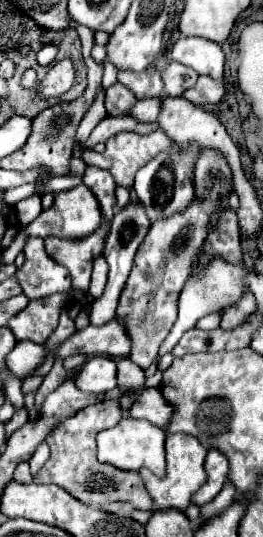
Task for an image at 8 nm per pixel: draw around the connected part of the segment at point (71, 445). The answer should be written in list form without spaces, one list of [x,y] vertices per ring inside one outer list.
[[[103,400],[97,404],[87,406],[85,410],[79,410],[79,414],[67,418],[57,426],[49,436],[47,444],[51,448],[51,458],[45,462],[45,466],[39,470],[39,474],[33,478],[35,484],[57,484],[63,490],[67,490],[71,496],[79,498],[87,506],[101,508],[109,502],[121,500],[129,502],[139,510],[151,510],[153,502],[151,496],[145,490],[145,484],[137,472],[125,472],[125,470],[115,470],[113,466],[103,466],[97,460],[97,446],[95,446],[95,436],[101,430],[107,430],[115,424],[119,424],[121,416],[121,404],[119,400]]]

